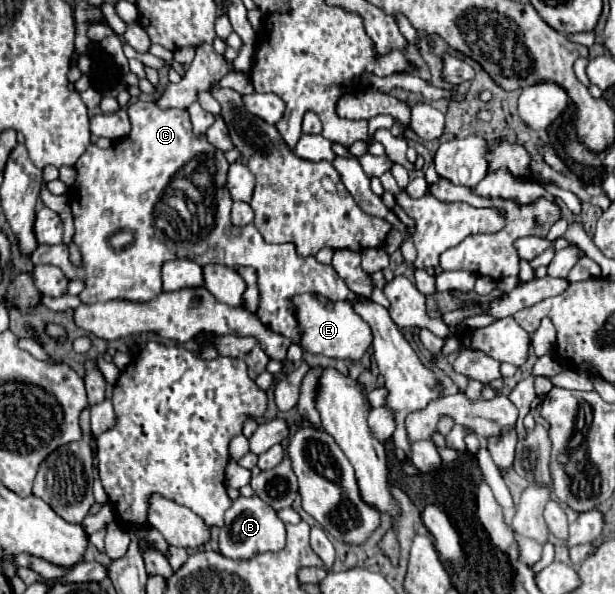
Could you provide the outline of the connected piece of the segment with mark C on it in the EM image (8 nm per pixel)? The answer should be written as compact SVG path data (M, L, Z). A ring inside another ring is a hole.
M137 101L127 107L127 113L129 113L129 119L133 121L133 131L125 139L121 139L119 143L115 143L109 149L99 149L97 145L89 145L87 151L75 163L77 179L69 191L69 205L71 205L73 221L75 221L75 243L77 243L77 247L81 251L81 259L83 259L81 267L75 267L69 261L69 249L65 245L39 245L37 251L31 255L31 261L35 265L41 265L41 263L57 265L69 279L83 279L85 289L79 295L83 303L97 303L97 301L111 301L111 299L125 299L125 301L137 301L137 303L151 301L153 297L157 297L163 291L161 267L165 261L169 261L173 257L187 257L187 259L197 261L199 265L219 263L219 265L227 265L231 269L235 269L235 265L237 267L251 265L257 271L257 287L259 287L259 307L255 311L257 319L261 323L269 325L269 329L273 329L275 333L289 337L297 345L301 343L303 331L297 323L295 307L291 303L291 299L295 295L319 293L333 303L335 301L361 301L361 297L357 293L353 293L345 285L345 281L341 281L341 277L337 275L337 271L331 265L323 265L315 257L299 257L295 251L295 245L291 245L291 243L283 243L283 245L267 243L255 225L233 227L231 197L225 187L229 163L223 157L221 149L215 149L213 145L209 145L205 135L193 133L187 111L183 111L183 109L163 111L155 103ZM207 151L211 151L211 187L213 187L213 179L215 179L217 189L215 191L211 189L211 195L207 195L207 201L199 201L199 213L193 213L193 221L185 221L185 219L181 219L181 215L177 215L175 209L171 209L169 205L163 203L165 189L169 187L171 179L175 177L175 173L179 169L183 169L191 159L195 159L197 155L207 153ZM119 231L133 233L133 241L127 247L123 247L121 251L115 251L111 247L109 239Z

